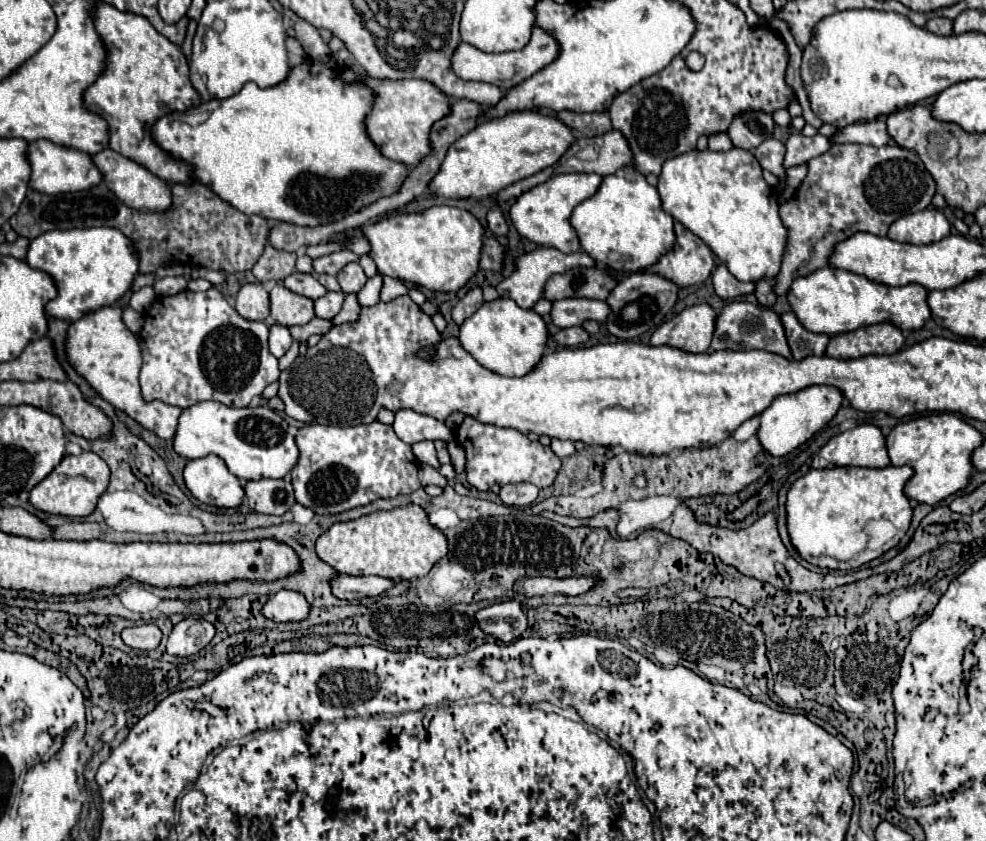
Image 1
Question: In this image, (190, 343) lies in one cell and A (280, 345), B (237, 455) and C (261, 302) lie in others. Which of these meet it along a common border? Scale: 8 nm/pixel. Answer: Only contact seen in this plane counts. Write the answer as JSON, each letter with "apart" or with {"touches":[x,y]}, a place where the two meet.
{"A":{"touches":[267,344]},"B":{"touches":[219,402]},"C":{"touches":[245,317]}}

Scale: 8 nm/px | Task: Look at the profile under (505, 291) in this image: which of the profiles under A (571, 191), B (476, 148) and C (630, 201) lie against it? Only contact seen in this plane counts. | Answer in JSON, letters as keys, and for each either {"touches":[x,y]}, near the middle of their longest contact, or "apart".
{"A":{"touches":[558,249]},"B":"apart","C":{"touches":[590,256]}}

